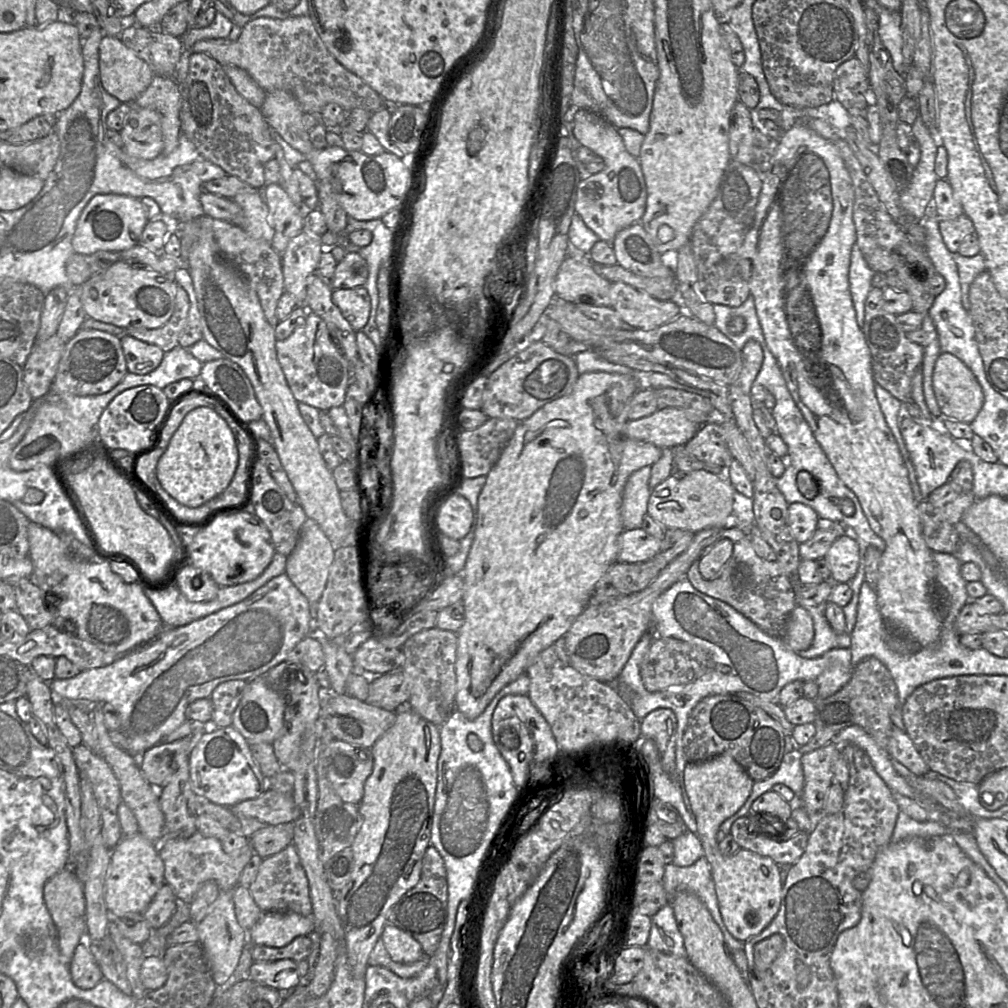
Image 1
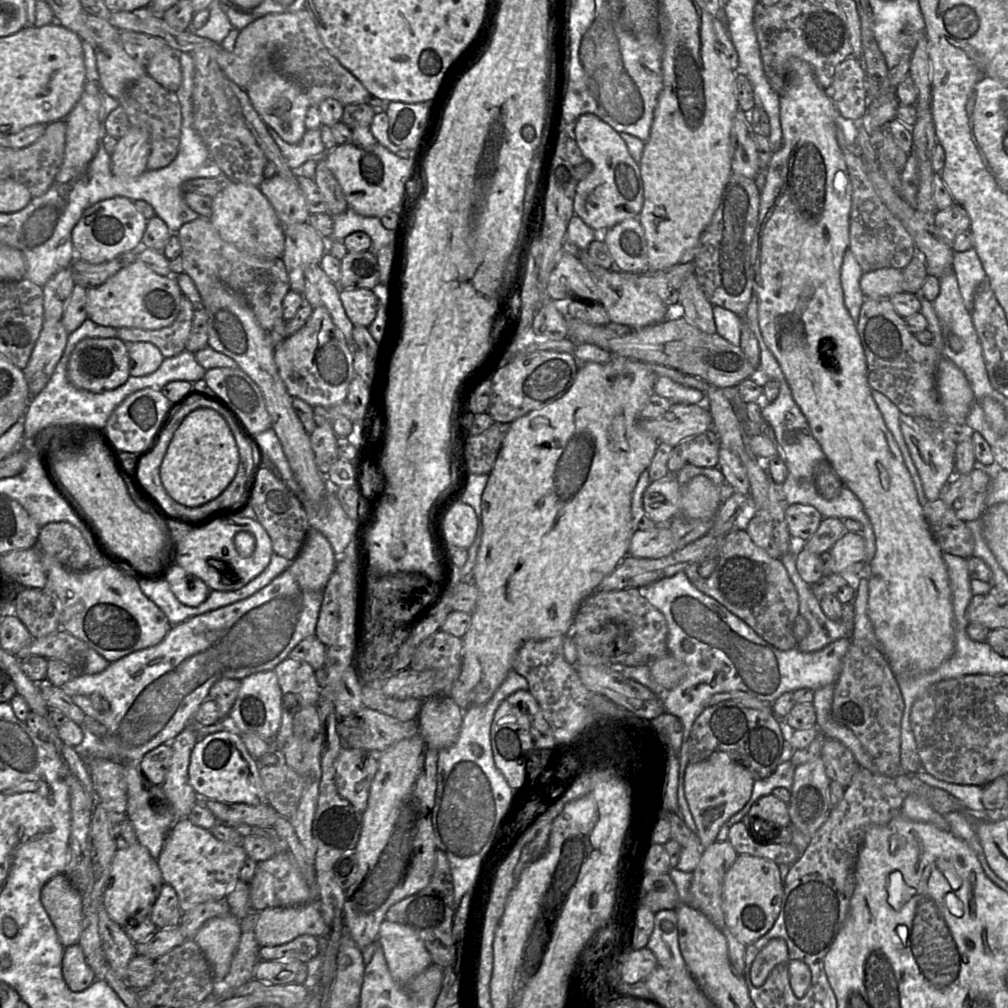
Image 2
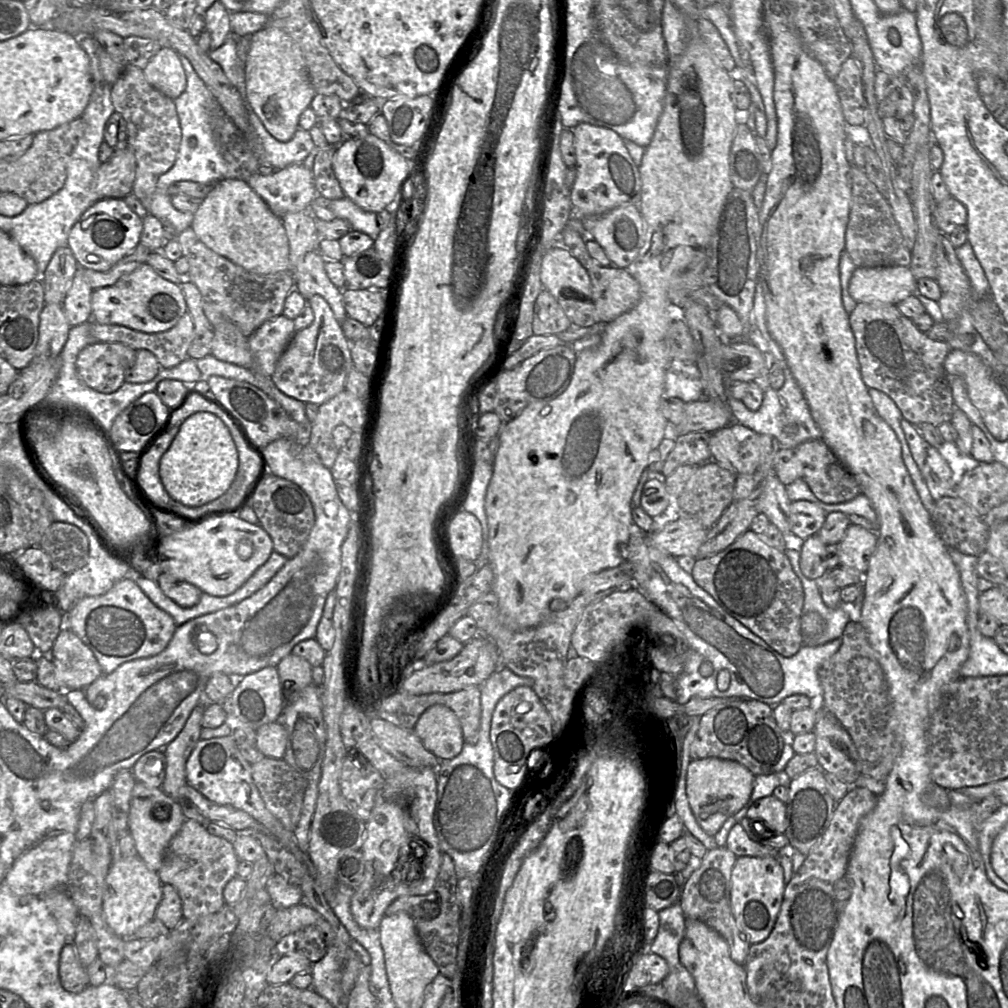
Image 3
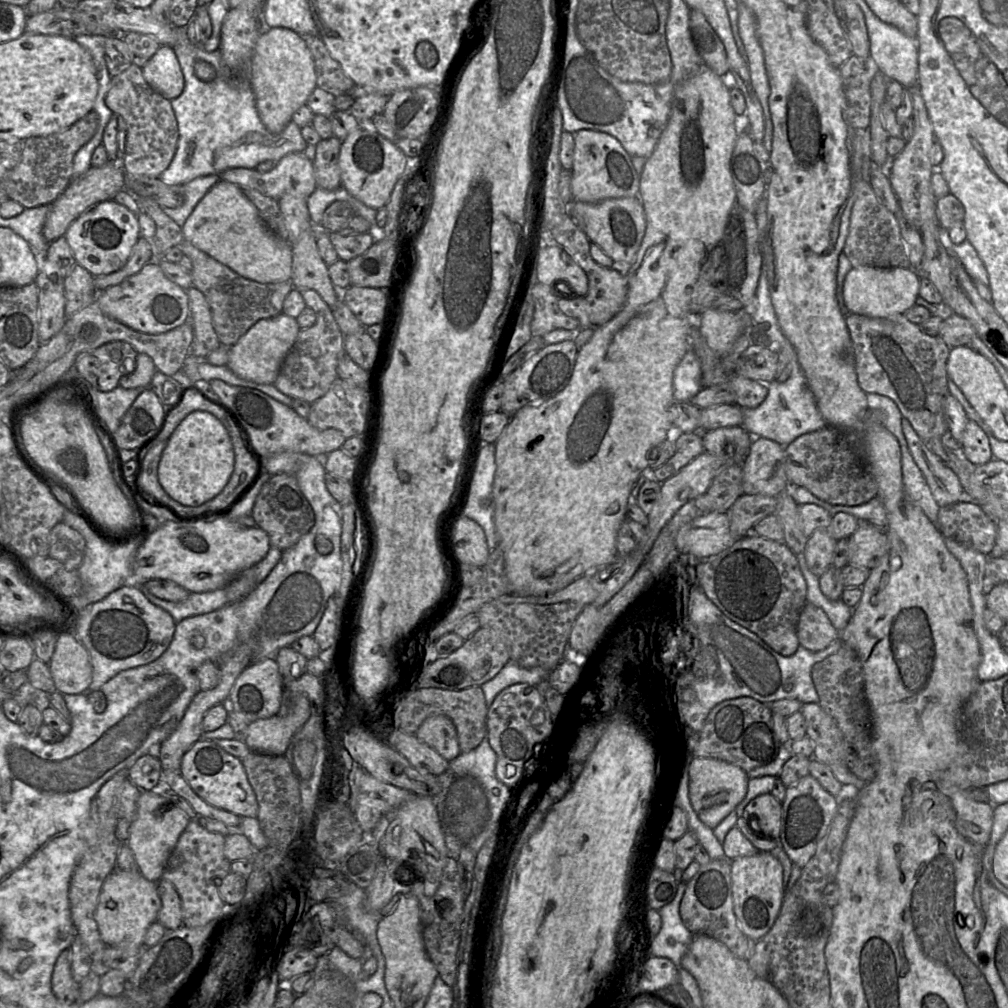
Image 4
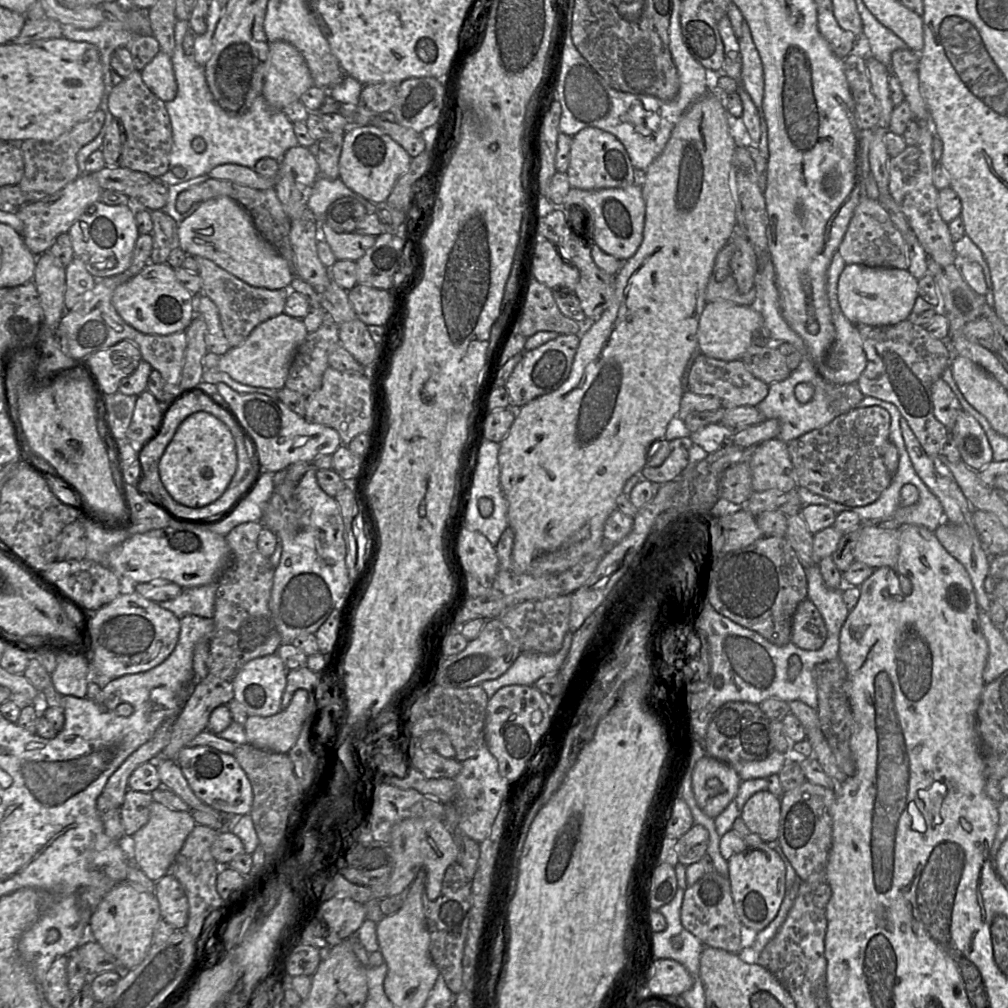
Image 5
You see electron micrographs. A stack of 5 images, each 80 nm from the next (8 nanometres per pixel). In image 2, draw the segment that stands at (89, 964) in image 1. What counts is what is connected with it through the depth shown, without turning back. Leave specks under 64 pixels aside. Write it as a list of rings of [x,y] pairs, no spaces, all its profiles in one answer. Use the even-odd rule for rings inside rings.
[[[78,944],[64,949],[62,974],[67,986],[73,992],[84,991],[96,980],[83,950]]]

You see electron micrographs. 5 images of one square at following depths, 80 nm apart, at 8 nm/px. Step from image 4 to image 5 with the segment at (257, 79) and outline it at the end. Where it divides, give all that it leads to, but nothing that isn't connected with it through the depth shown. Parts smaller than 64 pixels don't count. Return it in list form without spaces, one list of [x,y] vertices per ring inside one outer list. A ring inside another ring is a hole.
[[[278,40],[269,42],[268,50],[262,96],[273,108],[282,111],[289,104],[299,101],[301,95],[314,86],[314,81],[305,58],[294,45]]]

